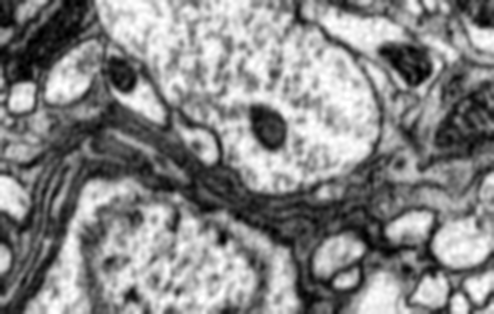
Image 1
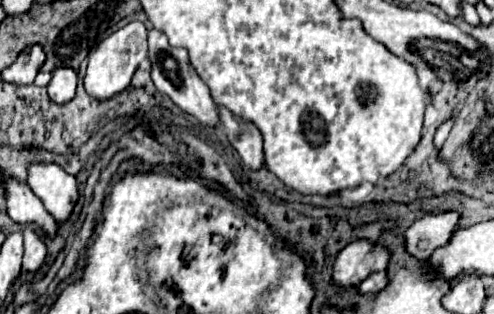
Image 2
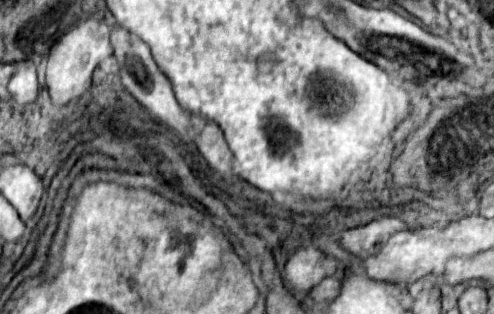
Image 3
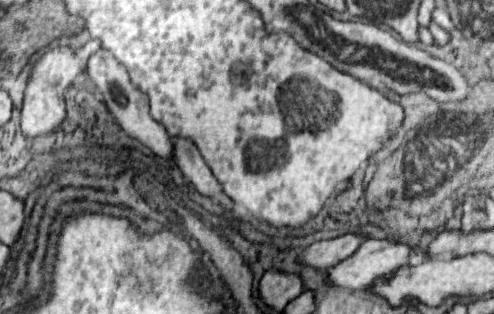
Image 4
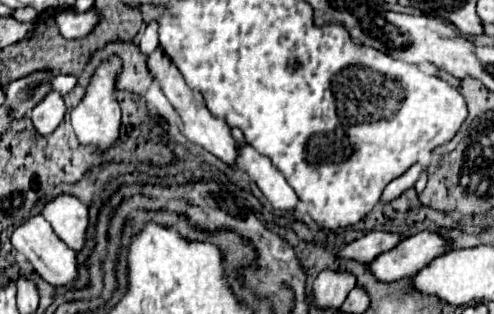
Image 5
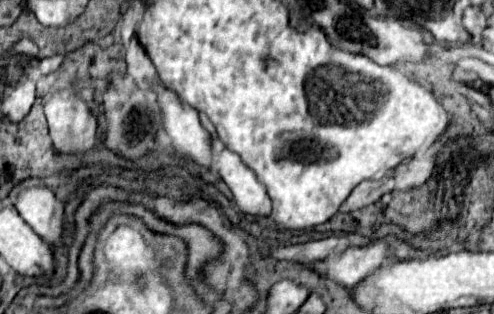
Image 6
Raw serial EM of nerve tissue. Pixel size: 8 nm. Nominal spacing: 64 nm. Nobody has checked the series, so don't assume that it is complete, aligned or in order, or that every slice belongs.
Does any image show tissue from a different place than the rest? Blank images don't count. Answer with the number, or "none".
none

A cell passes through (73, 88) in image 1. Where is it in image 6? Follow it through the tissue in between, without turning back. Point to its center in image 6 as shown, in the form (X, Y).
(73, 129)

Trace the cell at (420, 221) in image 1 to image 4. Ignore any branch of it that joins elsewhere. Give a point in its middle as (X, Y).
(324, 254)

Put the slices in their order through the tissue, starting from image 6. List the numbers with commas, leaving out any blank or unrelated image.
6, 5, 4, 3, 2, 1

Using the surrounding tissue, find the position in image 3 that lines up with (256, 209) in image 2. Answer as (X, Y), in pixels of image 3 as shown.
(214, 204)

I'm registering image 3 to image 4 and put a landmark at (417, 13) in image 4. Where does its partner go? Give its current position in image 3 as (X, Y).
(446, 5)

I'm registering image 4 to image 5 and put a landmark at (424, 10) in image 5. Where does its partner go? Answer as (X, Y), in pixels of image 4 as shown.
(373, 23)

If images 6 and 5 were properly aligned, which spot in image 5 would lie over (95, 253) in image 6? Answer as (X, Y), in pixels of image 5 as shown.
(131, 265)

